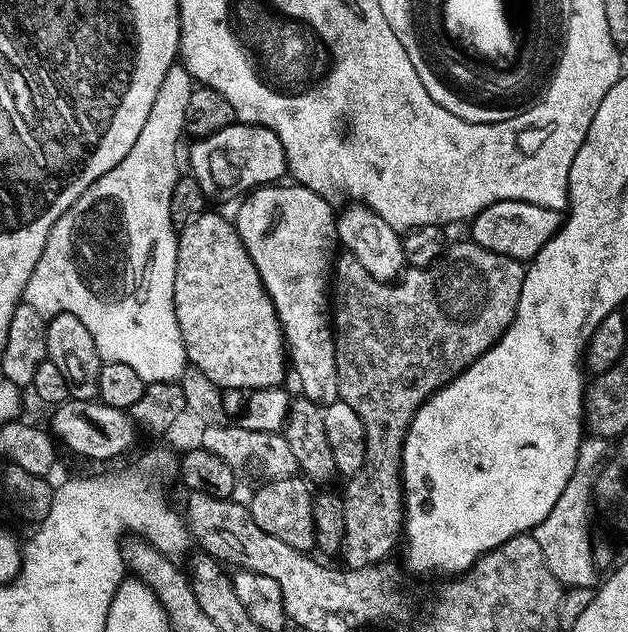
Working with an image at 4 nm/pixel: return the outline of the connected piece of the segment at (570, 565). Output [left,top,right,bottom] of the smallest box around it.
[530,437,609,588]

